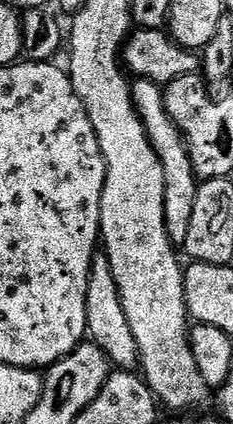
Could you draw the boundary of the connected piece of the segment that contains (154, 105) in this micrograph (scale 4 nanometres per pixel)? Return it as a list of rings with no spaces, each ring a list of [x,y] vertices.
[[[134,80],[131,85],[133,91],[133,106],[141,116],[143,127],[151,139],[151,147],[155,147],[155,155],[159,155],[159,163],[163,163],[163,179],[165,180],[165,222],[169,238],[174,246],[184,246],[187,231],[191,228],[191,214],[195,211],[195,195],[198,180],[191,167],[191,155],[187,155],[187,143],[179,131],[179,127],[167,115],[165,106],[165,90],[150,80]]]

